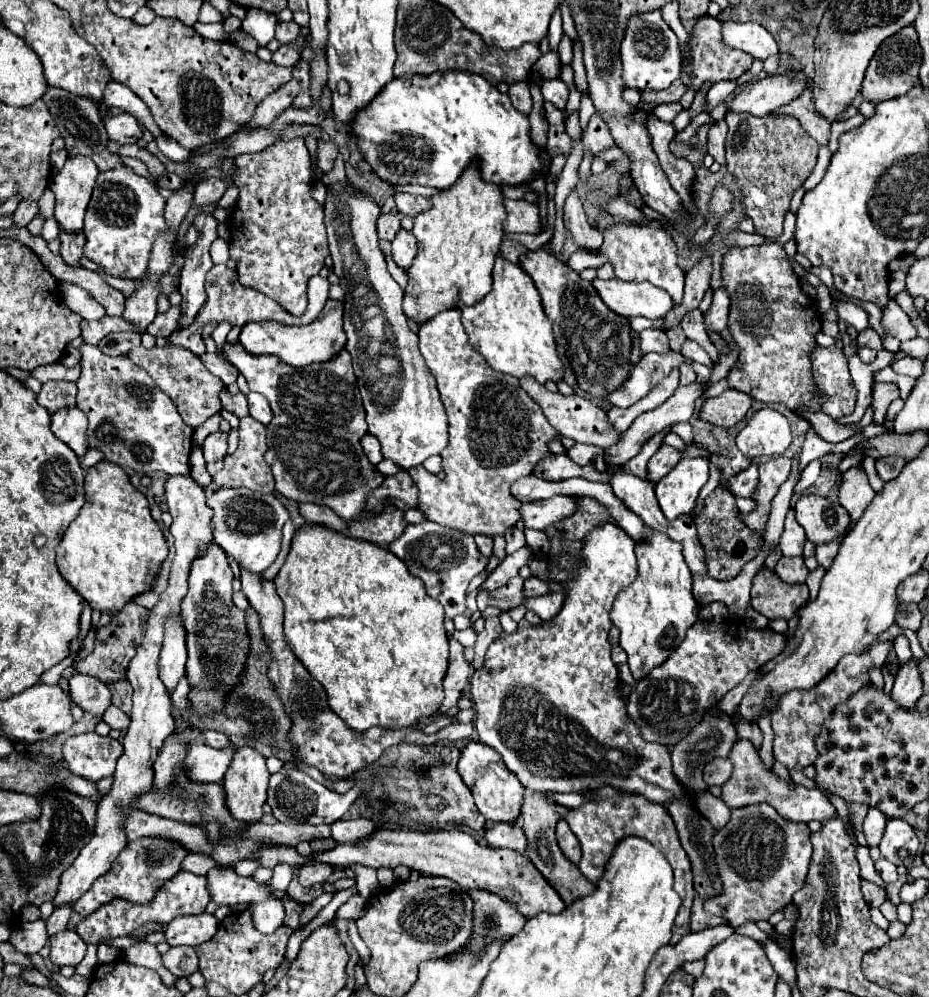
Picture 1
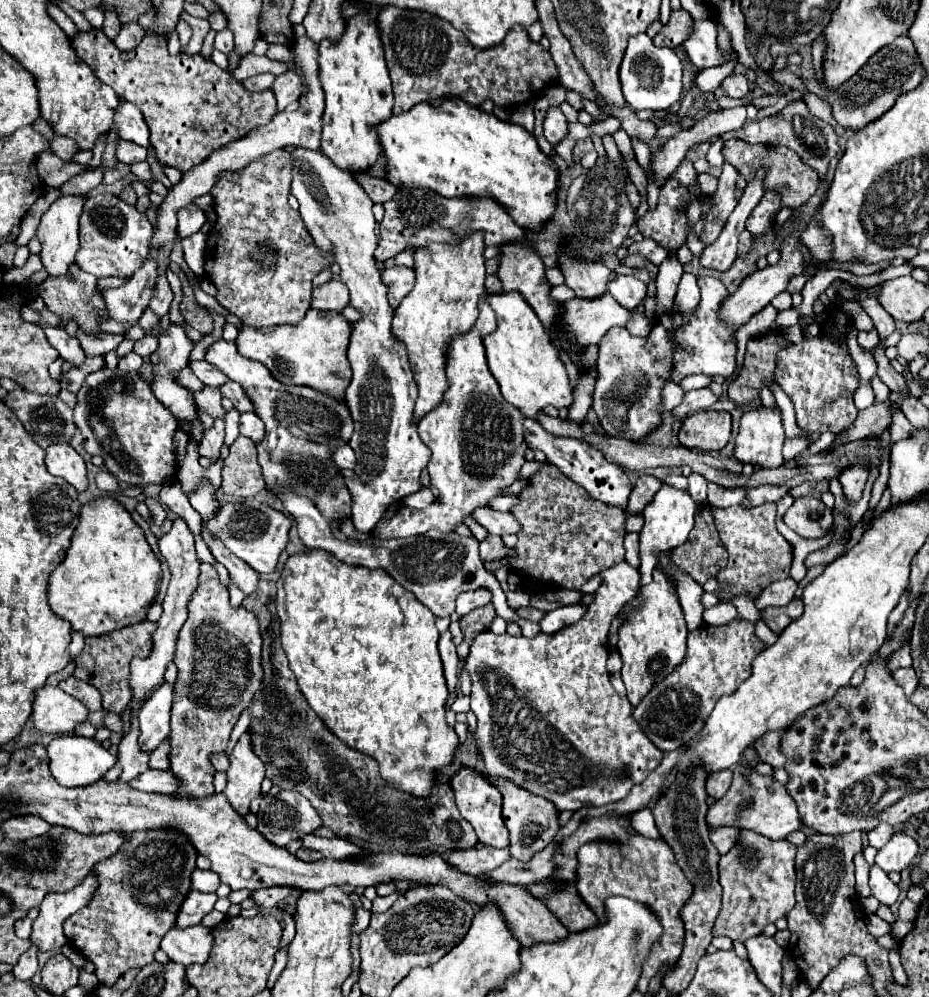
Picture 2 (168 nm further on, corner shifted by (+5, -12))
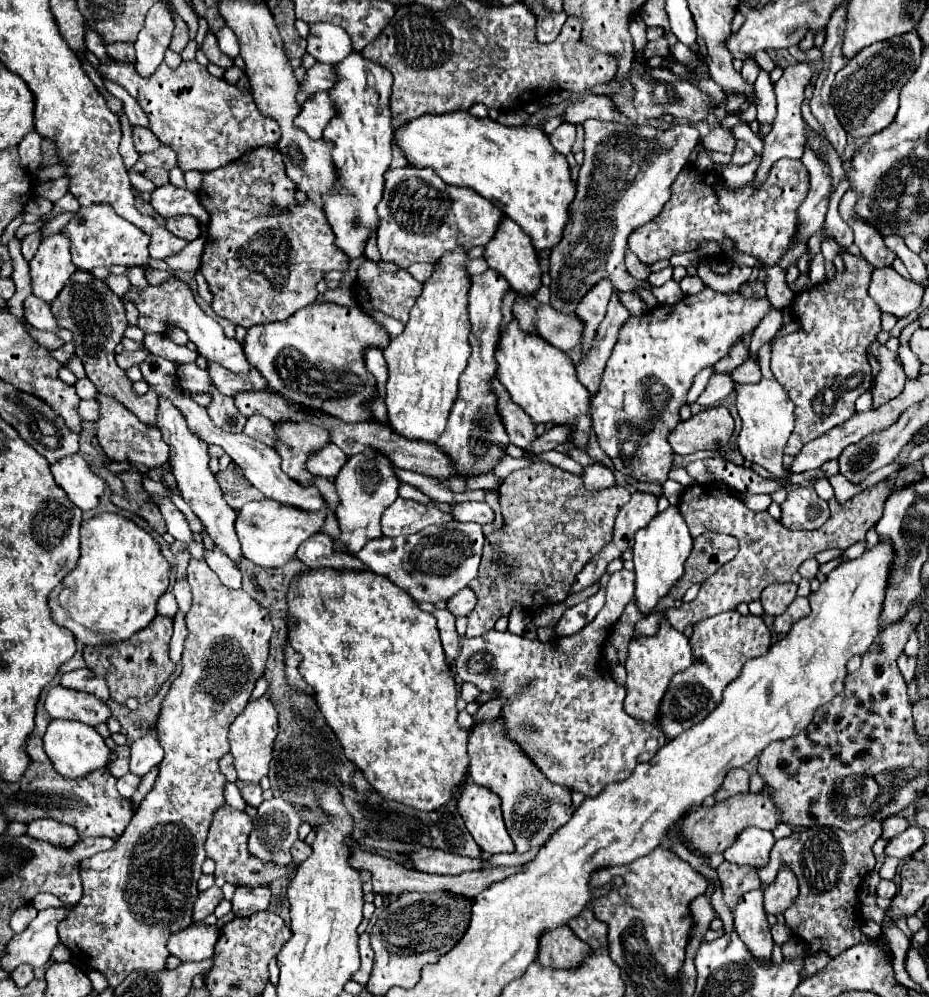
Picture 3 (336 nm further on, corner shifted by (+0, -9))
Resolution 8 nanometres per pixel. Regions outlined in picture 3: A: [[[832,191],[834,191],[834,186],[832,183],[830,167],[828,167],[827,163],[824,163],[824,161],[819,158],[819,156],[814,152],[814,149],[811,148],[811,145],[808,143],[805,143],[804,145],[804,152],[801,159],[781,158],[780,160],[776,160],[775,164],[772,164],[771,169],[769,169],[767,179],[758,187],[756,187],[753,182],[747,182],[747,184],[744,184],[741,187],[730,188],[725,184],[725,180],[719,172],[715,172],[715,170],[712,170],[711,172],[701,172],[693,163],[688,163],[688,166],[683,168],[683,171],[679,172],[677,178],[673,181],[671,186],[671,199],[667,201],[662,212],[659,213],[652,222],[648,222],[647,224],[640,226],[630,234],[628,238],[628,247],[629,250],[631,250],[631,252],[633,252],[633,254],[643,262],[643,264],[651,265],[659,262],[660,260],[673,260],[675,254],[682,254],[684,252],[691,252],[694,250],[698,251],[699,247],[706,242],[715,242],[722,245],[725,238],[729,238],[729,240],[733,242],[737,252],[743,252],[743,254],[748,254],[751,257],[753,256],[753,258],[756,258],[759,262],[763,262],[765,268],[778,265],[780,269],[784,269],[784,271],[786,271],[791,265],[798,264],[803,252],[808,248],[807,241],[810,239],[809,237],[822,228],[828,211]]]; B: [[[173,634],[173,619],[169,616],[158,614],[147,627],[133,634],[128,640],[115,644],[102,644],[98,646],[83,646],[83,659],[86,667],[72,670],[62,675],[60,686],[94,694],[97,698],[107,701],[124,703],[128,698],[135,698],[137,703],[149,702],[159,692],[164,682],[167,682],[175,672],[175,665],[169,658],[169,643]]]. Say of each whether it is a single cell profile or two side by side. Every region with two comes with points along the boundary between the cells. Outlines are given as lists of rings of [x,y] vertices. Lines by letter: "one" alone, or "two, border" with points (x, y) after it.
A: two, border (800, 159), (809, 176), (809, 189), (798, 207), (796, 236), (779, 258), (778, 264)
B: two, border (85, 667), (88, 667), (102, 677), (108, 687), (110, 698)

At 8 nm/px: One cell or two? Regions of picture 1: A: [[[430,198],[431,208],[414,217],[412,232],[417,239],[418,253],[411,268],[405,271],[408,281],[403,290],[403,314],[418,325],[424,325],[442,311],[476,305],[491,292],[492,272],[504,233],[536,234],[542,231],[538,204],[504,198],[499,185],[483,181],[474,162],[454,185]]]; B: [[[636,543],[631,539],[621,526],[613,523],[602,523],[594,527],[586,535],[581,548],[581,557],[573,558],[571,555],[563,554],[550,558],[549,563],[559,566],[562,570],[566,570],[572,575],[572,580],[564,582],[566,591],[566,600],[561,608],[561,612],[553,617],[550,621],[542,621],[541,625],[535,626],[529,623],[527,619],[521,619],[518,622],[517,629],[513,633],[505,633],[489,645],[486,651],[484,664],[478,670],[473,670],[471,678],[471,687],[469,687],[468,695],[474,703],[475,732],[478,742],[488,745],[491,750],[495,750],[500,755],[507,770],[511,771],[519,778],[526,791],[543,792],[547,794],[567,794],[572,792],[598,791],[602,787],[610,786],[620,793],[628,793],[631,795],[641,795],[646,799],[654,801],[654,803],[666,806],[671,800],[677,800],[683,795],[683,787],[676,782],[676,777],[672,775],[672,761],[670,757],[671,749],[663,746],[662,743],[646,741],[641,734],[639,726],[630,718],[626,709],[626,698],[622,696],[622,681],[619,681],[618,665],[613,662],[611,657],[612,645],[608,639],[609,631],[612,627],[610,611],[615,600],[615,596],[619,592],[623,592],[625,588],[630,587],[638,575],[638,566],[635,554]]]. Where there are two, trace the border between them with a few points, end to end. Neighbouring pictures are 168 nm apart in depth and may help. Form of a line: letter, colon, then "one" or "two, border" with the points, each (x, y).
A: two, border (504, 198), (503, 206), (506, 213), (503, 222), (504, 232)
B: one

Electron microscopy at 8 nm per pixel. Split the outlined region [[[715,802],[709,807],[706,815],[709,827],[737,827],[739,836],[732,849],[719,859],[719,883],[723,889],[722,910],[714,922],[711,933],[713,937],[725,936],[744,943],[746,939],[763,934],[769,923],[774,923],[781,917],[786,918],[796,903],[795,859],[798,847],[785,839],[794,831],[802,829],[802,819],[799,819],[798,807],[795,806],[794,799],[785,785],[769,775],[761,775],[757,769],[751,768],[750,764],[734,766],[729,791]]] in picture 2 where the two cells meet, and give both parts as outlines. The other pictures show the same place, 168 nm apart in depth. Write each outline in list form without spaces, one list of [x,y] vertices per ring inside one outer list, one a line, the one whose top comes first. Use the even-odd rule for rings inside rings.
[[[739,764],[733,768],[733,779],[729,791],[721,799],[709,807],[706,821],[709,827],[746,828],[772,840],[785,840],[788,835],[802,829],[798,807],[785,785],[772,779],[769,775],[761,775],[750,764]]]
[[[740,828],[737,842],[728,853],[721,855],[719,859],[719,883],[723,889],[722,910],[712,927],[712,936],[725,936],[744,943],[746,939],[763,934],[764,928],[769,923],[774,923],[781,917],[786,918],[796,903],[795,859],[797,852],[798,847],[788,840],[767,839],[759,833]]]

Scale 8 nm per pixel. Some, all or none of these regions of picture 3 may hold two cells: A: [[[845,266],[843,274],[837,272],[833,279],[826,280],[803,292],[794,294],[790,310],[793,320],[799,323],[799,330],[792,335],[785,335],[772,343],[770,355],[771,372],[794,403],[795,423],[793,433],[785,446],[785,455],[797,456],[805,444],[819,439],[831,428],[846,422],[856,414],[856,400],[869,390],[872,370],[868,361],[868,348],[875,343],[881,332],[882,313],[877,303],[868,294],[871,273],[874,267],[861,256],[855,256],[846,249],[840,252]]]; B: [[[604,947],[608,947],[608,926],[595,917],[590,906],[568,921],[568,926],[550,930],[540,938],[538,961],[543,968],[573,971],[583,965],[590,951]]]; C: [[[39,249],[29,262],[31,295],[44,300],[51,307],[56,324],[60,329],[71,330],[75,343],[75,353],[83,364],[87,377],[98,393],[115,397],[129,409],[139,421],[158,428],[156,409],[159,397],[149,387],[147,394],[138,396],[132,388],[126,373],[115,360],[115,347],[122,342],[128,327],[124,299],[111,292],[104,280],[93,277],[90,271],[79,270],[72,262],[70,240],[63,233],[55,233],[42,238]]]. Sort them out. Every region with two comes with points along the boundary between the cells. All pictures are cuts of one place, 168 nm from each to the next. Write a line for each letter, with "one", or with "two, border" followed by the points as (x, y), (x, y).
A: one
B: two, border (568, 926), (586, 943), (590, 950)
C: two, border (77, 268), (63, 287), (50, 305)

